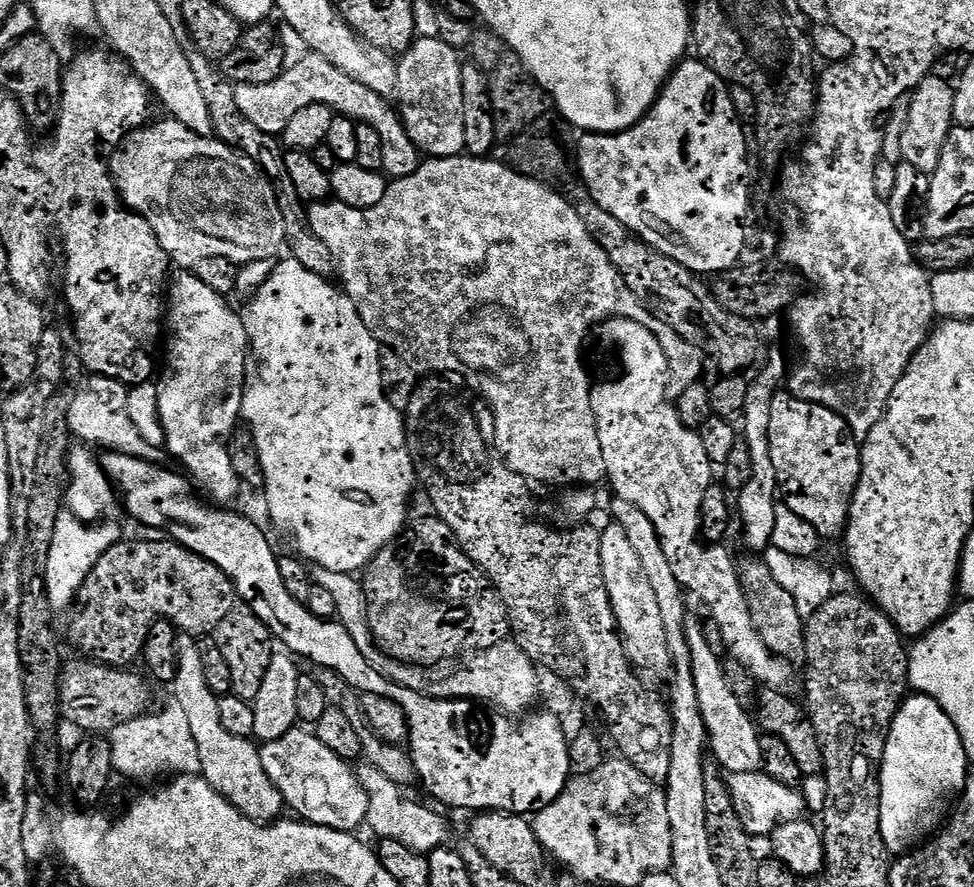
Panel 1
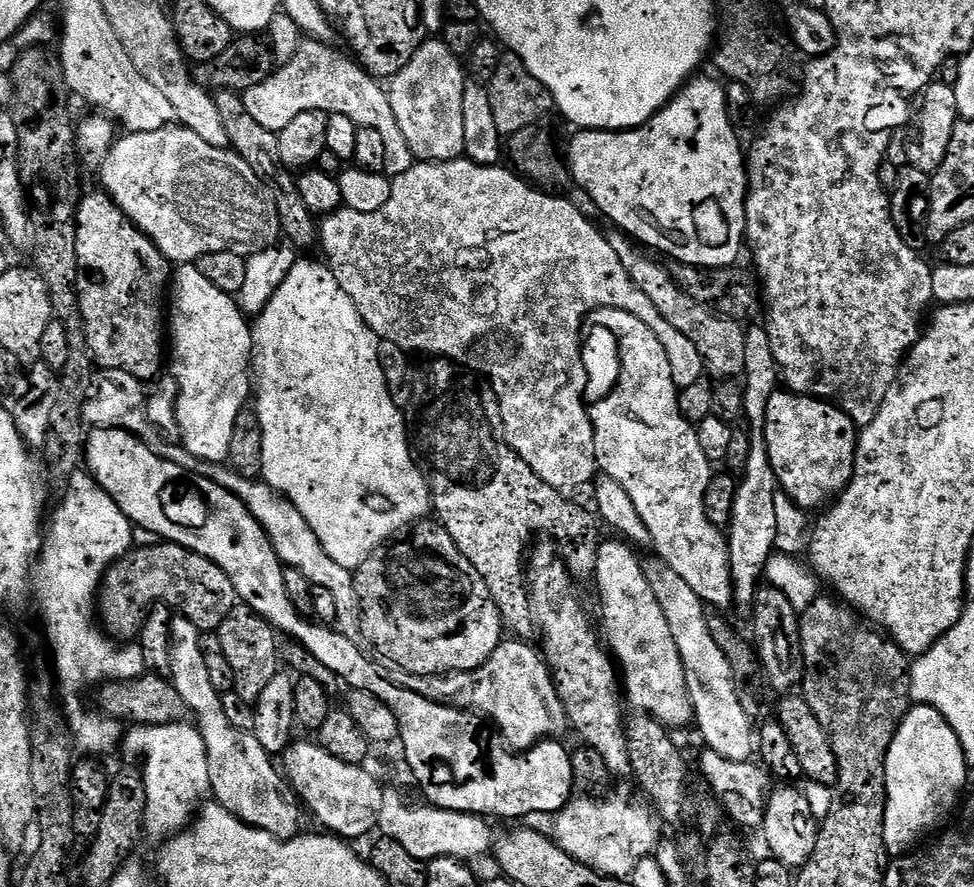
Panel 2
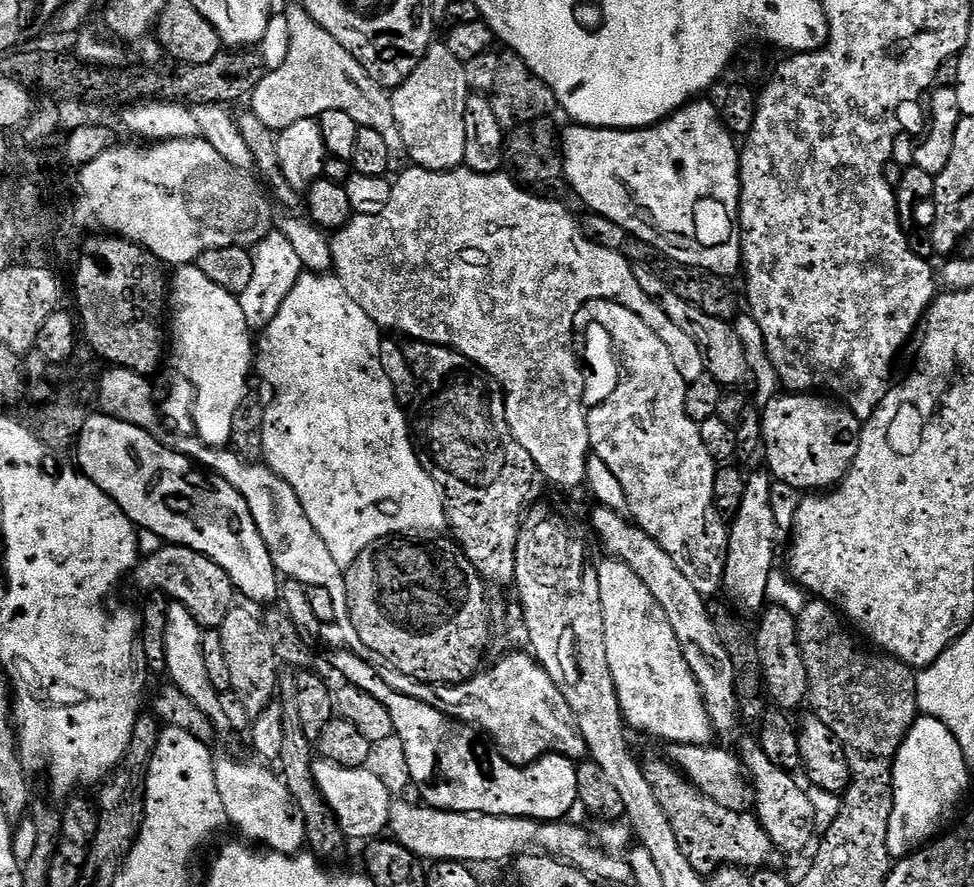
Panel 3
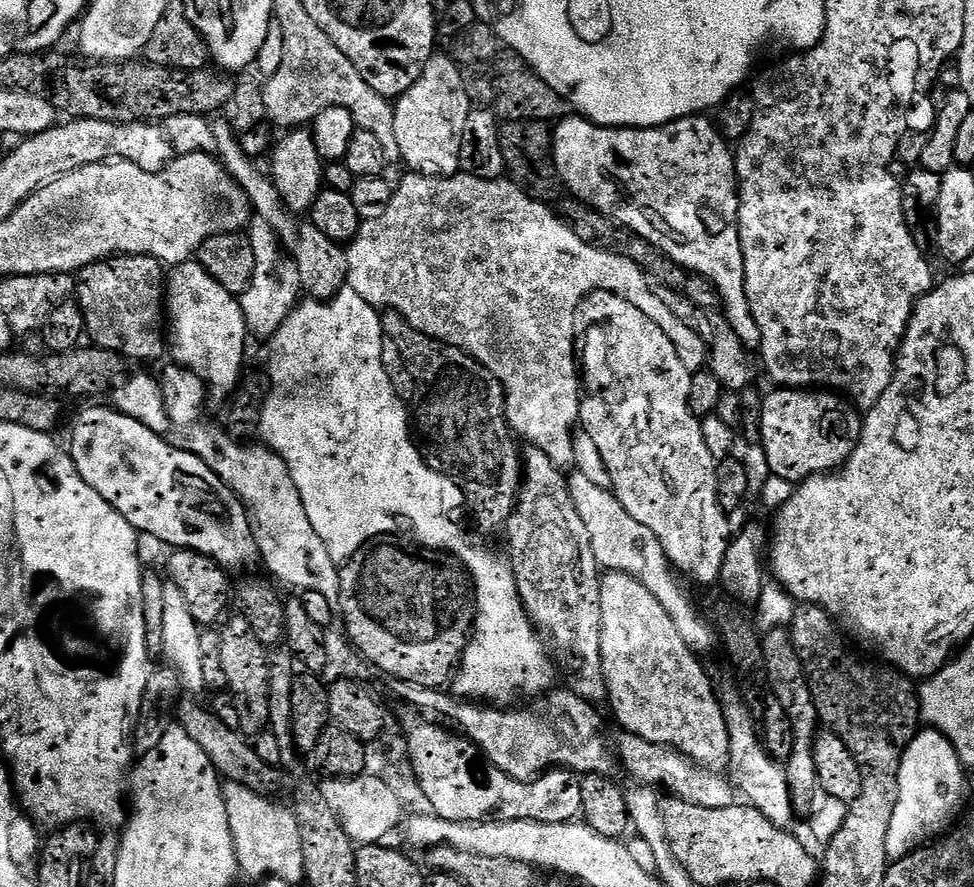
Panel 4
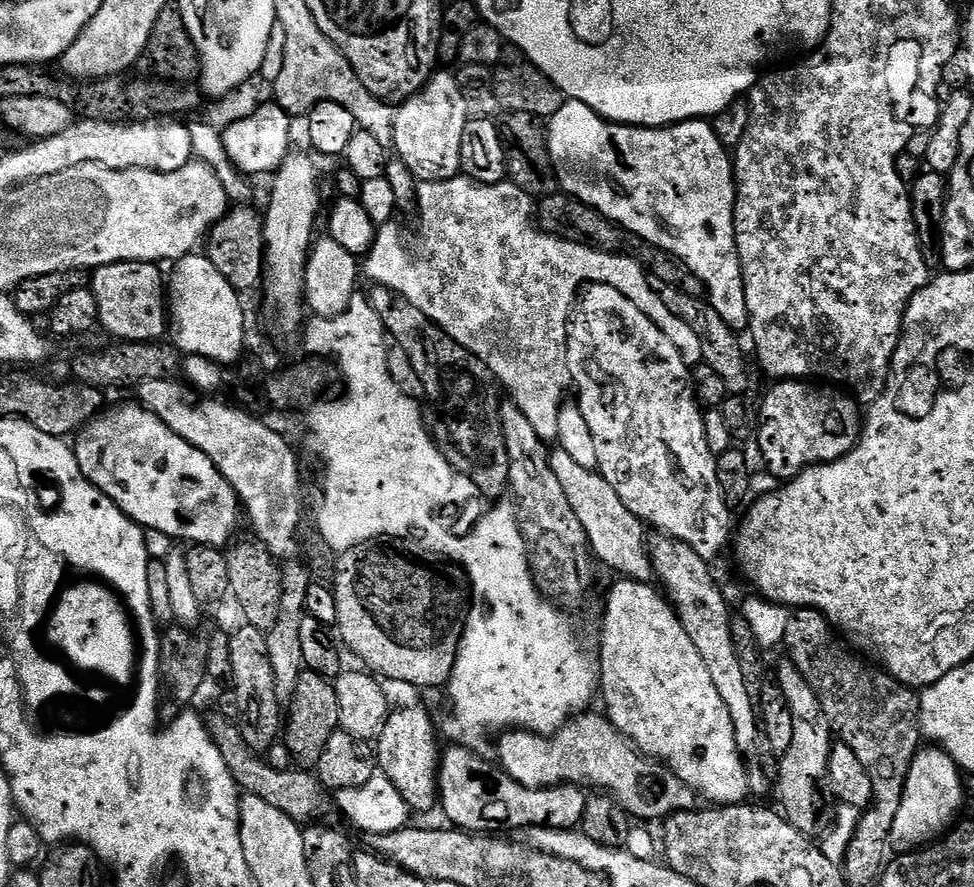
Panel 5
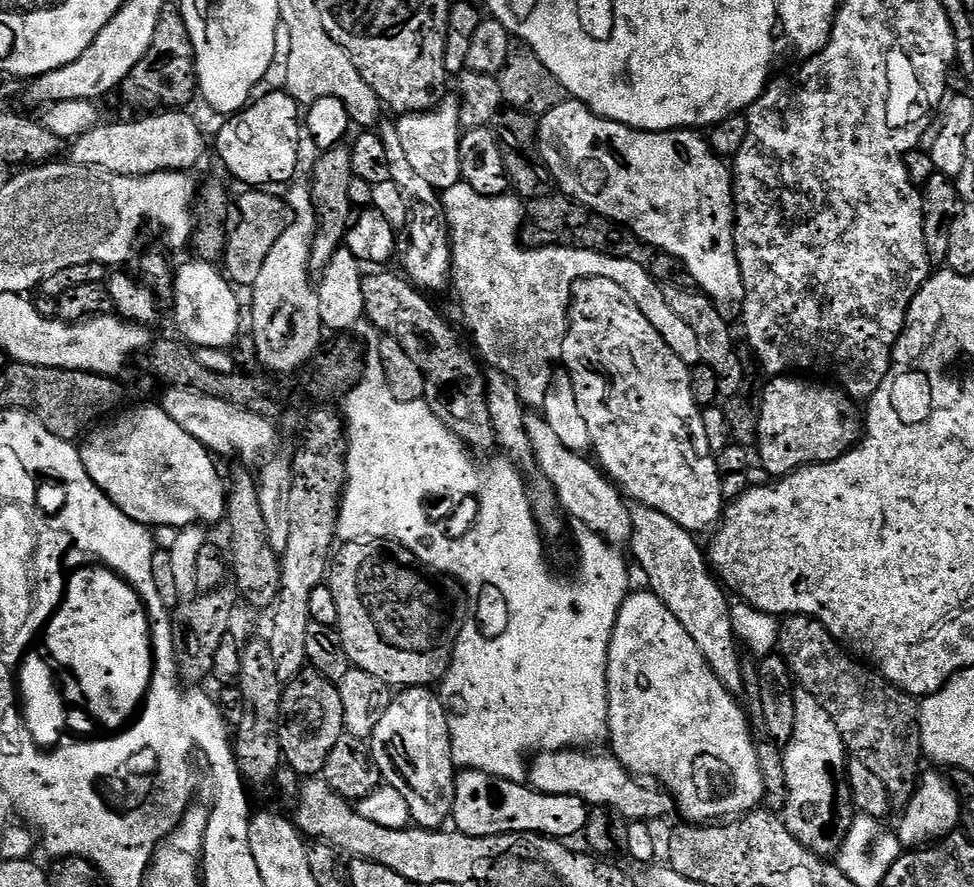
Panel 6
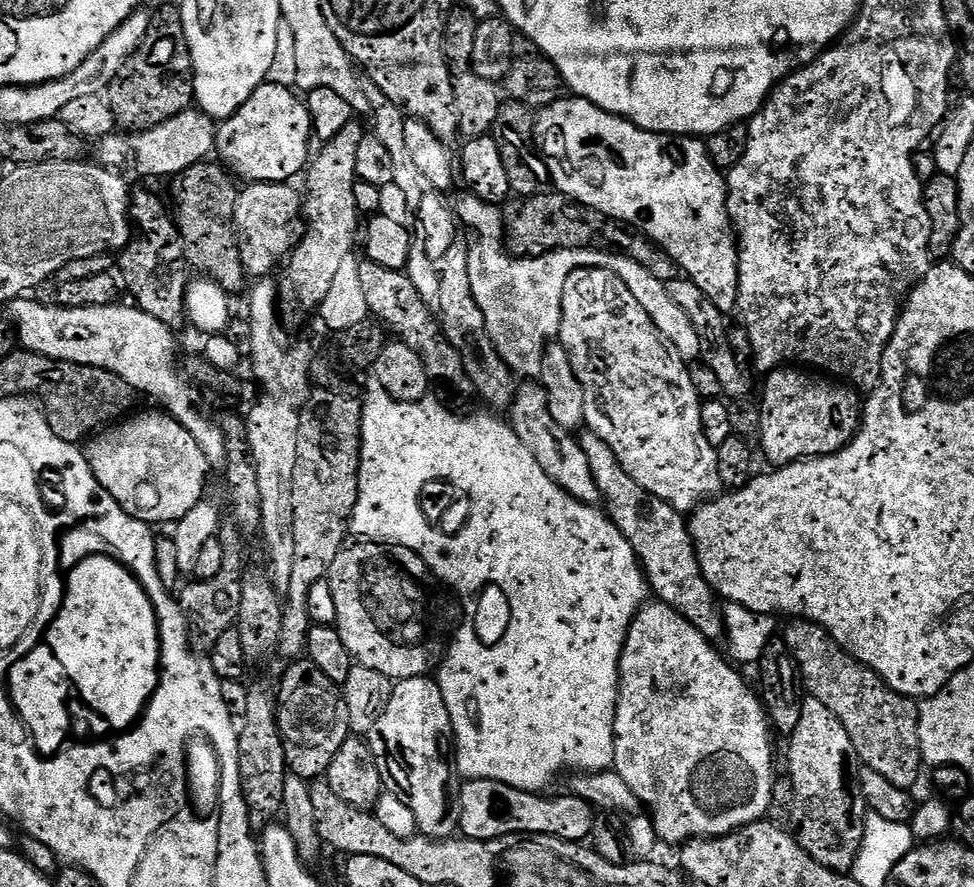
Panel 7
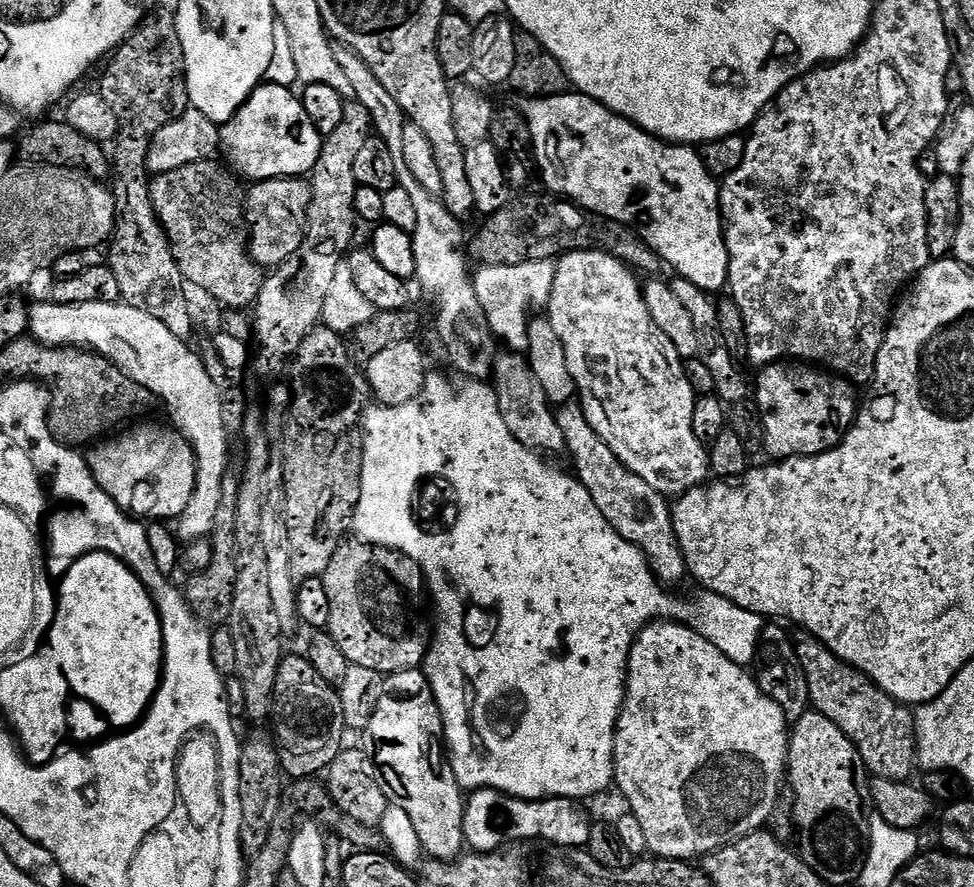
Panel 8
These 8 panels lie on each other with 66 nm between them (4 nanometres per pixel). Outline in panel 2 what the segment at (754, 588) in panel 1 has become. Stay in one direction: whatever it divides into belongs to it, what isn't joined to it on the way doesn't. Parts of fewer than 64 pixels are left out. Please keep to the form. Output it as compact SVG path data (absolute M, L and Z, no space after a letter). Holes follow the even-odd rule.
M764 586L756 597L756 607L751 613L752 636L756 654L769 689L779 694L788 694L795 686L804 683L804 659L802 658L802 634L800 633L800 613L790 606L786 594L771 586Z

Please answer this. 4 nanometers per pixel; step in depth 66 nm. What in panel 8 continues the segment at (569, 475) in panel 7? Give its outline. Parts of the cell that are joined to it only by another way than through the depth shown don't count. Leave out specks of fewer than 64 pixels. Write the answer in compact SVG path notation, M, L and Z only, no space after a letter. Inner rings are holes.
M512 350L504 351L496 357L494 387L498 406L502 410L502 418L506 418L506 426L510 426L510 434L514 434L514 438L518 438L522 446L531 448L534 452L563 453L566 447L562 430L556 421L553 405L549 404L546 398L546 390L542 390L542 382L538 382L538 374L534 374L534 370L523 355Z

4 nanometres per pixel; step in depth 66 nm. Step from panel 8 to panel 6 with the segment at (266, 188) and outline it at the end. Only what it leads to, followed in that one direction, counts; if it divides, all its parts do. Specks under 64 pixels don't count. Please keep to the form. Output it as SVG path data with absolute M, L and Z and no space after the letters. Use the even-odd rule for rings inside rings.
M246 190L238 200L235 213L229 213L225 225L226 239L222 264L229 281L237 287L250 288L258 280L259 271L271 246L280 237L280 221L283 219L284 204L266 190ZM236 208L238 210L236 214ZM225 264L225 265L224 265Z

